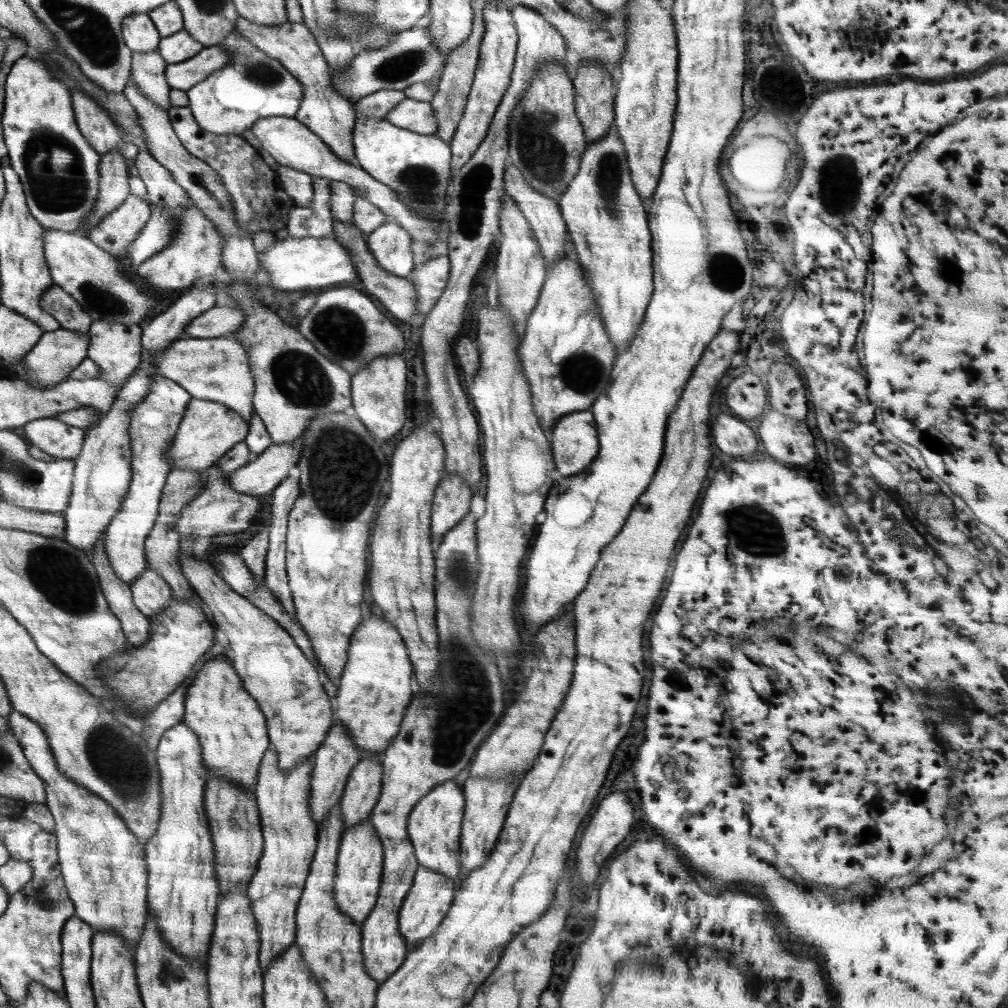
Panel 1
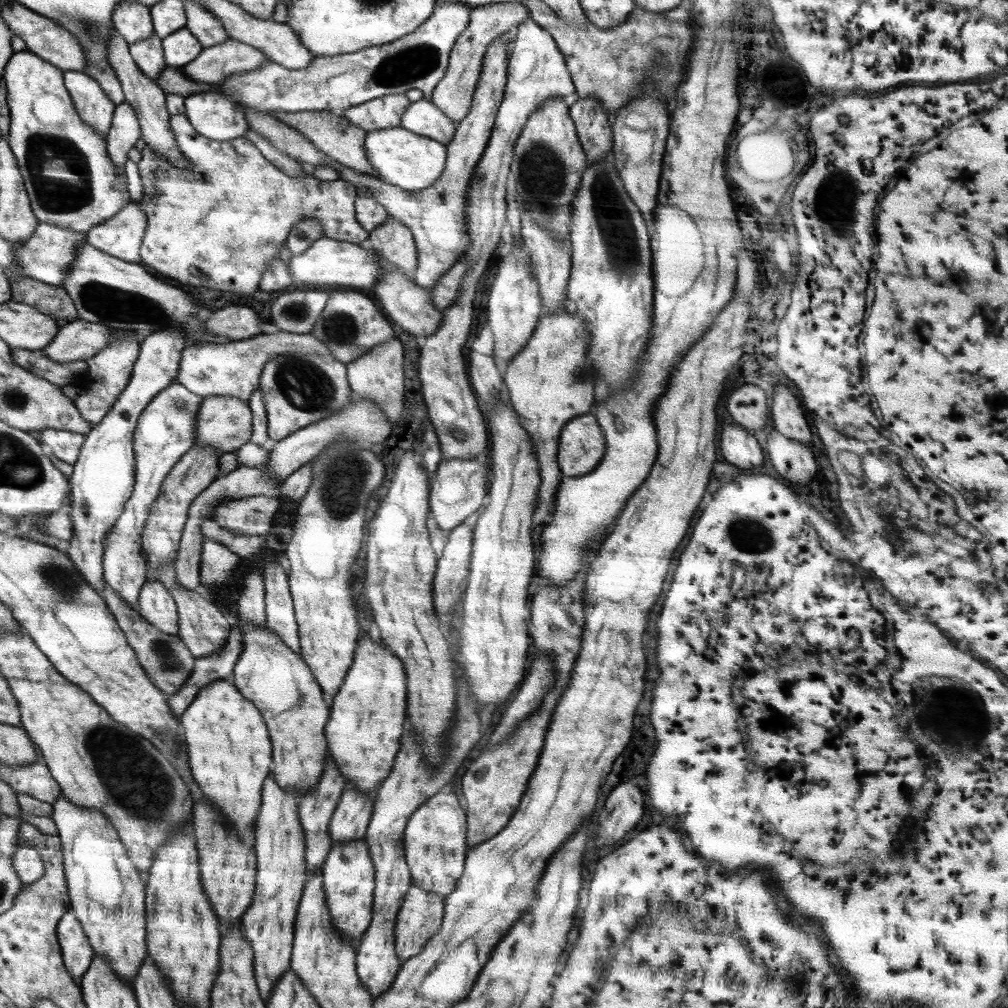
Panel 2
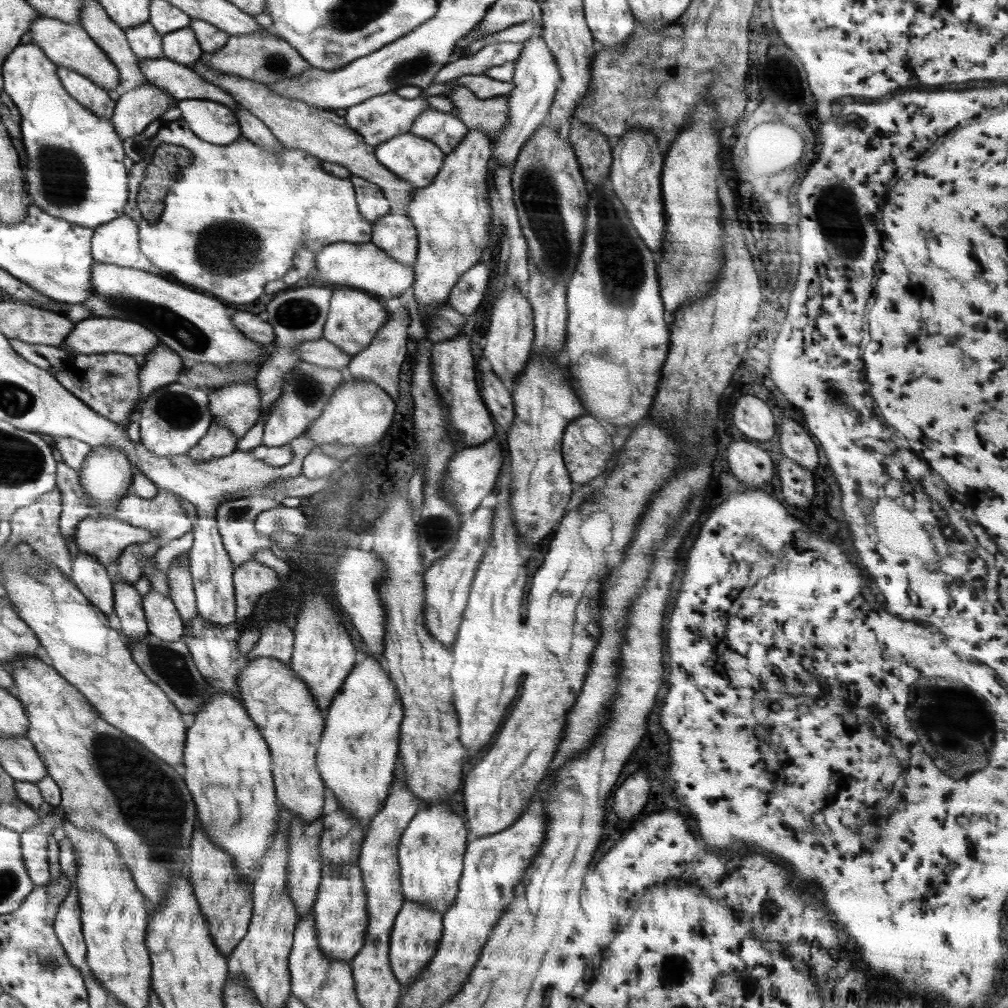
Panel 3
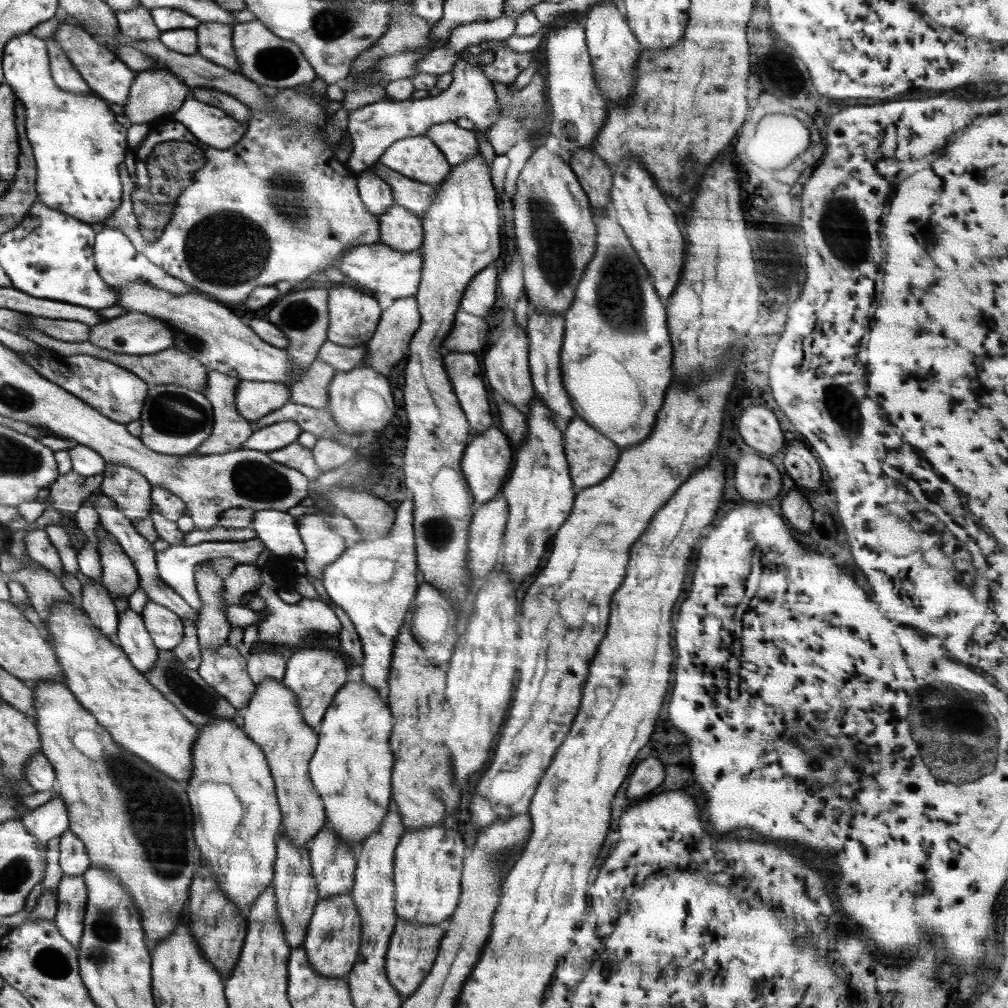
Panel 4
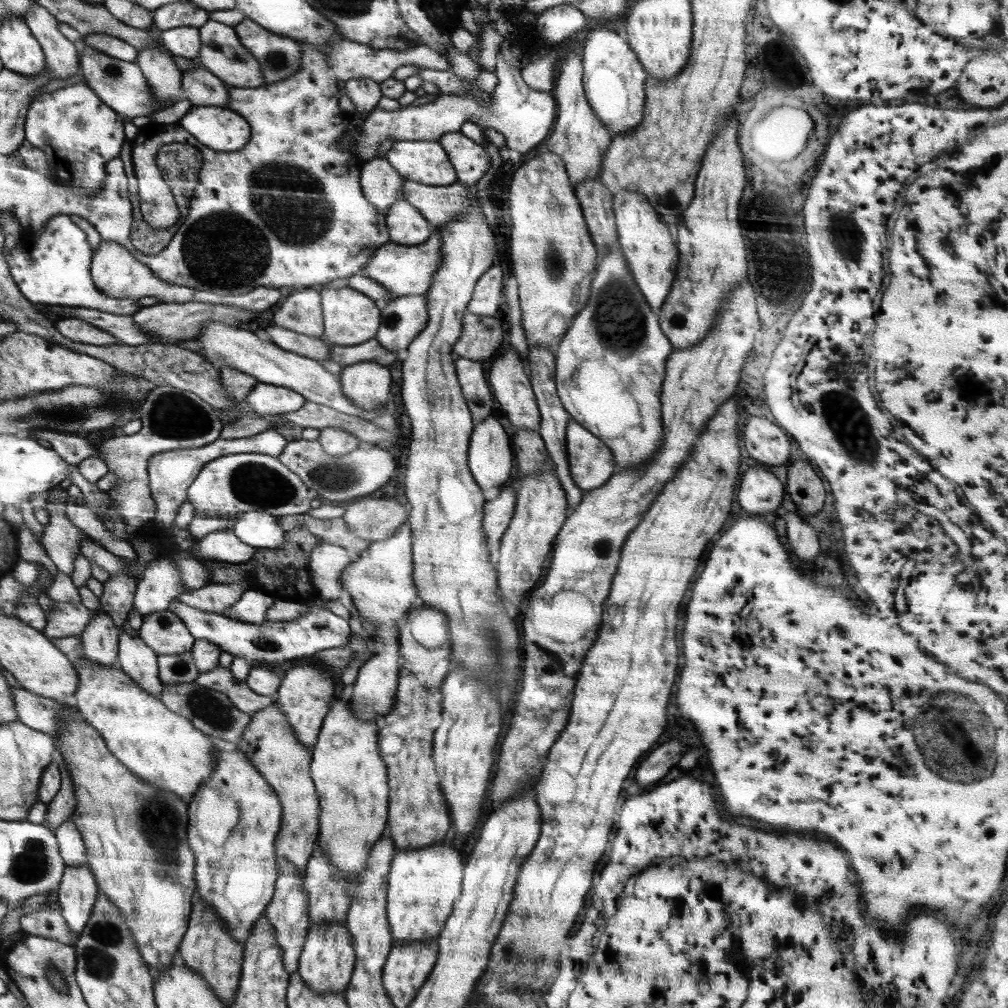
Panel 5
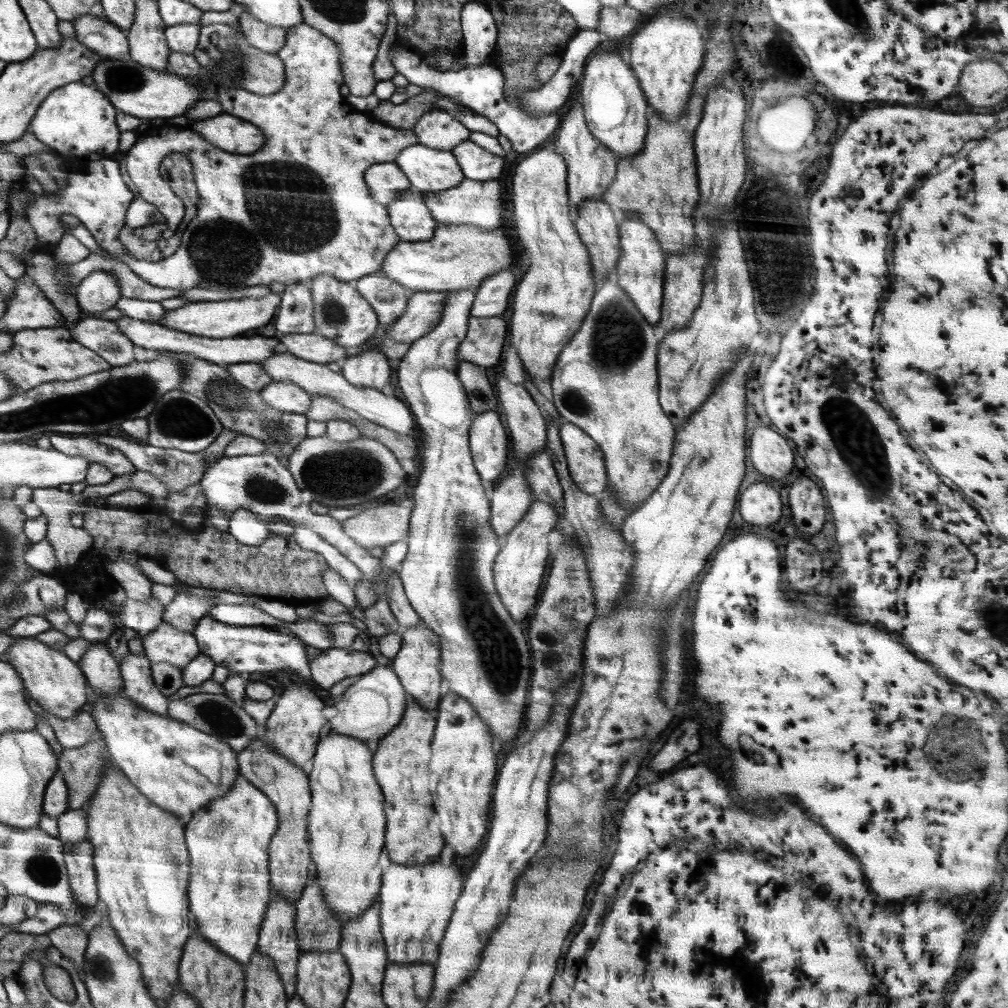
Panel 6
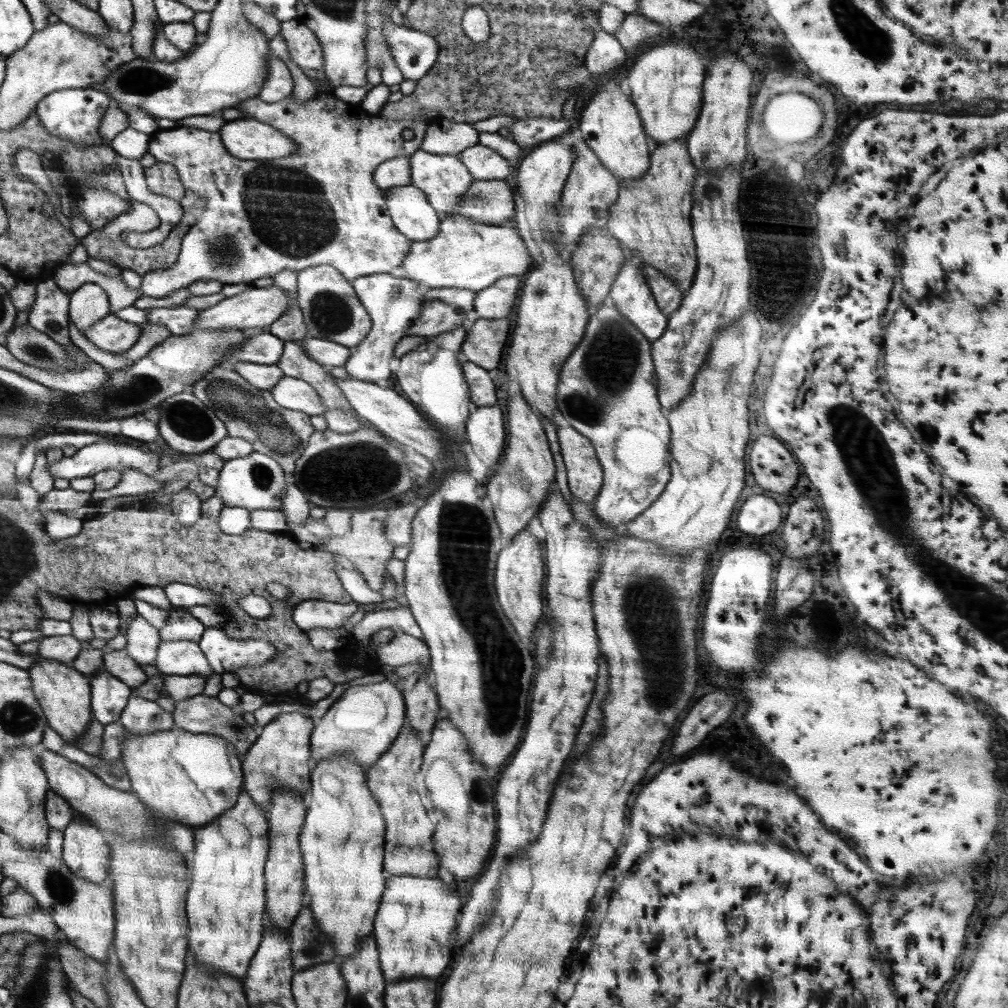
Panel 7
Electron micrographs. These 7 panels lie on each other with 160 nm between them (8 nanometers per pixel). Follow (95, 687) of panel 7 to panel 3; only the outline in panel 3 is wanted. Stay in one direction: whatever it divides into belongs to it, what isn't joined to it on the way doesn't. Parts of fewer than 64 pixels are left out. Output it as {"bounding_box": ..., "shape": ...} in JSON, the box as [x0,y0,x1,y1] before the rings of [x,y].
{"bounding_box":[70,552,115,616],"shape":[[[78,552],[78,555],[71,559],[71,566],[70,580],[87,596],[88,601],[108,616],[113,615],[115,588],[112,588],[112,582],[98,557]]]}

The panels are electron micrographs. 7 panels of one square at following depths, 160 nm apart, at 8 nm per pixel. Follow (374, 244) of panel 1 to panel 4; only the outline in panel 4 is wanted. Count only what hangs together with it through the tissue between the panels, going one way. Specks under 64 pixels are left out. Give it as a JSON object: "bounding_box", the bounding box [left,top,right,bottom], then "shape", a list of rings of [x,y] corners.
{"bounding_box":[379,205,424,251],"shape":[[[392,205],[379,216],[380,242],[398,251],[420,249],[424,231],[419,215],[400,205]]]}

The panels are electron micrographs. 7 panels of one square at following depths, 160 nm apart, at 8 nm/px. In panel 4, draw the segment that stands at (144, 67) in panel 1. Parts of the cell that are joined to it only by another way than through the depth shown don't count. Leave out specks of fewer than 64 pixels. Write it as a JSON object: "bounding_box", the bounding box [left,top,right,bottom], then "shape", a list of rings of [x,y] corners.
{"bounding_box":[115,5,161,40],"shape":[[[143,5],[128,11],[116,11],[115,15],[119,30],[134,40],[152,40],[160,36],[161,30],[153,21],[150,10]]]}

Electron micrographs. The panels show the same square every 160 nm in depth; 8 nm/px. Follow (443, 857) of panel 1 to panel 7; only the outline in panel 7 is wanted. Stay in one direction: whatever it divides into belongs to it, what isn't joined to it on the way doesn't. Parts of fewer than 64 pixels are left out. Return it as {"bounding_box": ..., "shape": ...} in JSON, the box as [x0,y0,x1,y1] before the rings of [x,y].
{"bounding_box":[373,876,460,982],"shape":[[[391,876],[386,879],[386,888],[382,895],[378,912],[373,926],[373,935],[376,939],[379,952],[379,963],[382,976],[386,982],[396,982],[408,978],[436,978],[448,970],[452,944],[457,928],[460,908],[460,898],[453,891],[448,891],[448,884],[439,877],[424,878],[418,876]]]}

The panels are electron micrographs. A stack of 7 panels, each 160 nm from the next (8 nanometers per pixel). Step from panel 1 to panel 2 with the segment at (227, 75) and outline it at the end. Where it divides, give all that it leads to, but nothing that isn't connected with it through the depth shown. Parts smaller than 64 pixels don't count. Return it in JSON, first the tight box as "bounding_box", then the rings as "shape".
{"bounding_box":[183,1,471,141],"shape":[[[445,1],[414,32],[390,43],[332,57],[318,56],[302,70],[290,70],[270,62],[254,71],[234,74],[216,83],[215,91],[186,97],[183,114],[201,136],[224,141],[245,137],[250,131],[242,110],[268,114],[327,110],[343,117],[351,106],[412,89],[420,90],[423,98],[430,101],[433,89],[446,73],[454,42],[468,26],[471,9],[464,3]]]}

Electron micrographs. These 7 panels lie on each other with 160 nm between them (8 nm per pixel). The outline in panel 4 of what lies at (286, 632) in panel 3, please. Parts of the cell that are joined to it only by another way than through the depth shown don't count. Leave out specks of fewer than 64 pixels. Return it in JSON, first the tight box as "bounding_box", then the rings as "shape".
{"bounding_box":[247,648,287,684],"shape":[[[266,648],[251,650],[247,661],[247,670],[252,683],[260,684],[266,679],[280,681],[284,679],[287,662],[284,660],[280,648]]]}

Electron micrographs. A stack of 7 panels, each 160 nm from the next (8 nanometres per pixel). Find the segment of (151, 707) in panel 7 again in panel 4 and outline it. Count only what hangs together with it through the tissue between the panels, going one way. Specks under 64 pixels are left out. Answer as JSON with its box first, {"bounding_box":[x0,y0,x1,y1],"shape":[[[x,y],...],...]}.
{"bounding_box":[117,608,159,672],"shape":[[[130,608],[120,614],[117,644],[140,672],[151,671],[159,660],[159,649],[148,632],[143,615]]]}

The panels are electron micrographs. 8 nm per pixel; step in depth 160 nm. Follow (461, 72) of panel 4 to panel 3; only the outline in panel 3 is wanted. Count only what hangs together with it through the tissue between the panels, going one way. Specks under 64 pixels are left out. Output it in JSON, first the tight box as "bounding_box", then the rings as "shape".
{"bounding_box":[342,92,431,147],"shape":[[[388,92],[366,99],[356,106],[351,106],[342,112],[348,127],[356,130],[356,133],[364,139],[368,146],[376,147],[393,136],[408,133],[412,128],[412,123],[416,117],[420,116],[426,108],[431,108],[426,104],[423,96],[407,99],[398,96],[395,92]]]}

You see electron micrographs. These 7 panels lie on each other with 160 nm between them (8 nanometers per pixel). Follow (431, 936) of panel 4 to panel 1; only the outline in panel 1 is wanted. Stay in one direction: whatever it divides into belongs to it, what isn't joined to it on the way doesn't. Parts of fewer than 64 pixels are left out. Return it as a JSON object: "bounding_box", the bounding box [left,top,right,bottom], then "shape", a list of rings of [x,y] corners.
{"bounding_box":[399,865,456,953],"shape":[[[418,865],[412,886],[399,910],[399,934],[405,938],[408,953],[416,950],[424,939],[434,934],[450,910],[456,889],[455,879]]]}

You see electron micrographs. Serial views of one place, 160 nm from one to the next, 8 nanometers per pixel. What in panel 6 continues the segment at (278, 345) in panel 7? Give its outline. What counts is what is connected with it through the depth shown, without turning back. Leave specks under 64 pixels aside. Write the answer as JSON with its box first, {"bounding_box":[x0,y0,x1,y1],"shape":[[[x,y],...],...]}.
{"bounding_box":[114,316,277,365],"shape":[[[126,316],[117,318],[114,320],[114,322],[118,325],[118,328],[122,330],[124,336],[126,336],[128,340],[132,341],[136,346],[141,346],[144,351],[148,352],[148,354],[154,353],[156,351],[171,351],[174,353],[181,353],[185,356],[196,356],[200,359],[204,359],[219,365],[261,362],[262,360],[270,358],[275,353],[274,347],[276,346],[277,342],[277,337],[264,336],[252,336],[248,338],[241,335],[227,338],[195,336],[186,332],[172,330],[172,328],[164,328],[161,323],[144,322],[143,320],[136,320]]]}

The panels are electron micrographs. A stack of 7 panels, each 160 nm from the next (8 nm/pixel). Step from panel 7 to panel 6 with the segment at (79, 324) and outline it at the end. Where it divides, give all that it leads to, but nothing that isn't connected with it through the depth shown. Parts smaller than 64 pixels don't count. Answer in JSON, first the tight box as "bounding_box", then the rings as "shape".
{"bounding_box":[75,270,122,314],"shape":[[[95,270],[82,279],[77,286],[75,297],[79,310],[98,314],[119,302],[122,298],[122,287],[115,273]]]}

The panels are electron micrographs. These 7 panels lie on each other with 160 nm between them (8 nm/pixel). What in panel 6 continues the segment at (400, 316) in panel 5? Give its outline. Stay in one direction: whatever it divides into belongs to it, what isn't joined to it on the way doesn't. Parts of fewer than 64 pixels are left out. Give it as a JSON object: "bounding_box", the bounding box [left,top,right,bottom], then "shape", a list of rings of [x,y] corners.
{"bounding_box":[384,291,449,343],"shape":[[[415,291],[408,299],[404,314],[393,322],[384,336],[413,343],[429,334],[440,322],[449,291]]]}

